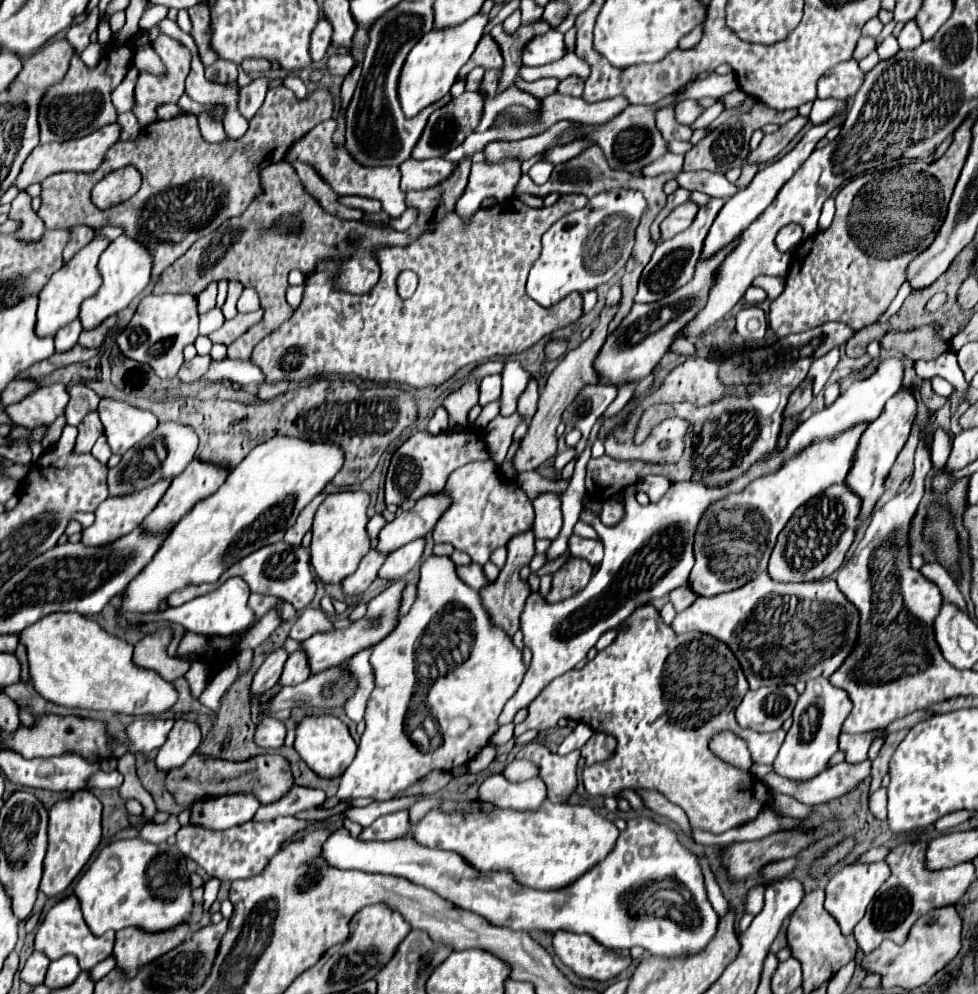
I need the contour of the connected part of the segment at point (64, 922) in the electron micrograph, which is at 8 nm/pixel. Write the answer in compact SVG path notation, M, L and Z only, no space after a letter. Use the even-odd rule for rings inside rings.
M74 895L66 897L64 901L56 903L46 919L40 923L38 931L36 931L36 951L42 951L50 961L56 961L64 955L74 955L80 963L80 969L92 969L96 963L104 961L106 957L112 955L112 947L114 947L114 931L108 931L102 937L92 935L92 931L88 929L88 925L82 919L82 911L80 911L80 903Z

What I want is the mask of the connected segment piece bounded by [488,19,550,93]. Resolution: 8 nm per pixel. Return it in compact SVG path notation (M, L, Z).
M542 19L536 21L536 23L530 23L530 25L522 25L518 29L518 33L514 33L514 35L506 35L502 31L502 25L494 25L490 29L488 35L498 43L500 53L504 57L504 71L502 71L502 75L498 79L496 93L502 93L502 91L506 91L508 87L514 85L514 81L520 77L518 69L522 67L522 51L524 51L524 47L528 45L528 41L532 41L538 35L544 35L548 29L550 29L550 25L546 21L542 21Z

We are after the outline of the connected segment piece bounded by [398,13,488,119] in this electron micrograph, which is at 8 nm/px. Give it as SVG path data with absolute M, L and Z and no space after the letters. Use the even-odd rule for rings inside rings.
M476 13L474 17L466 19L464 23L456 25L456 27L432 29L414 45L414 49L408 53L408 59L402 67L400 83L398 83L398 97L402 103L404 115L408 119L414 117L416 113L420 113L424 107L436 103L438 99L442 99L450 91L450 87L456 81L458 71L474 53L480 37L484 33L486 23L488 23L488 15Z

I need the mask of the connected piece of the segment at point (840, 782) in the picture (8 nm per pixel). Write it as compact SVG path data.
M866 759L856 765L850 763L834 765L828 771L822 771L820 775L808 781L792 781L776 773L766 775L762 781L774 793L790 795L804 805L820 805L834 801L846 793L852 793L868 775L870 775L870 761Z

